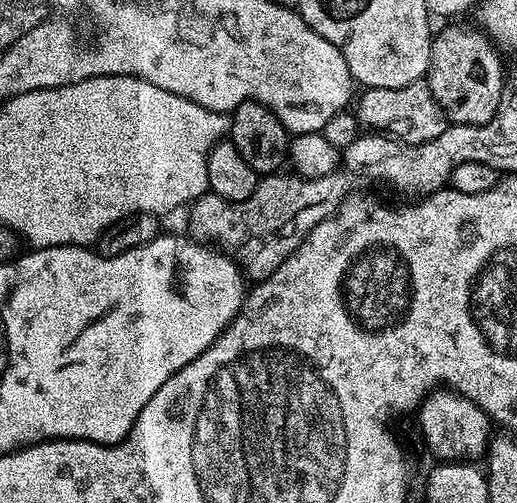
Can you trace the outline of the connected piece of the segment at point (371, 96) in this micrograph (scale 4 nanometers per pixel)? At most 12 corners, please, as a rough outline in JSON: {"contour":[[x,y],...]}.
{"contour":[[427,80],[365,88],[365,130],[405,145],[438,139],[448,116]]}

